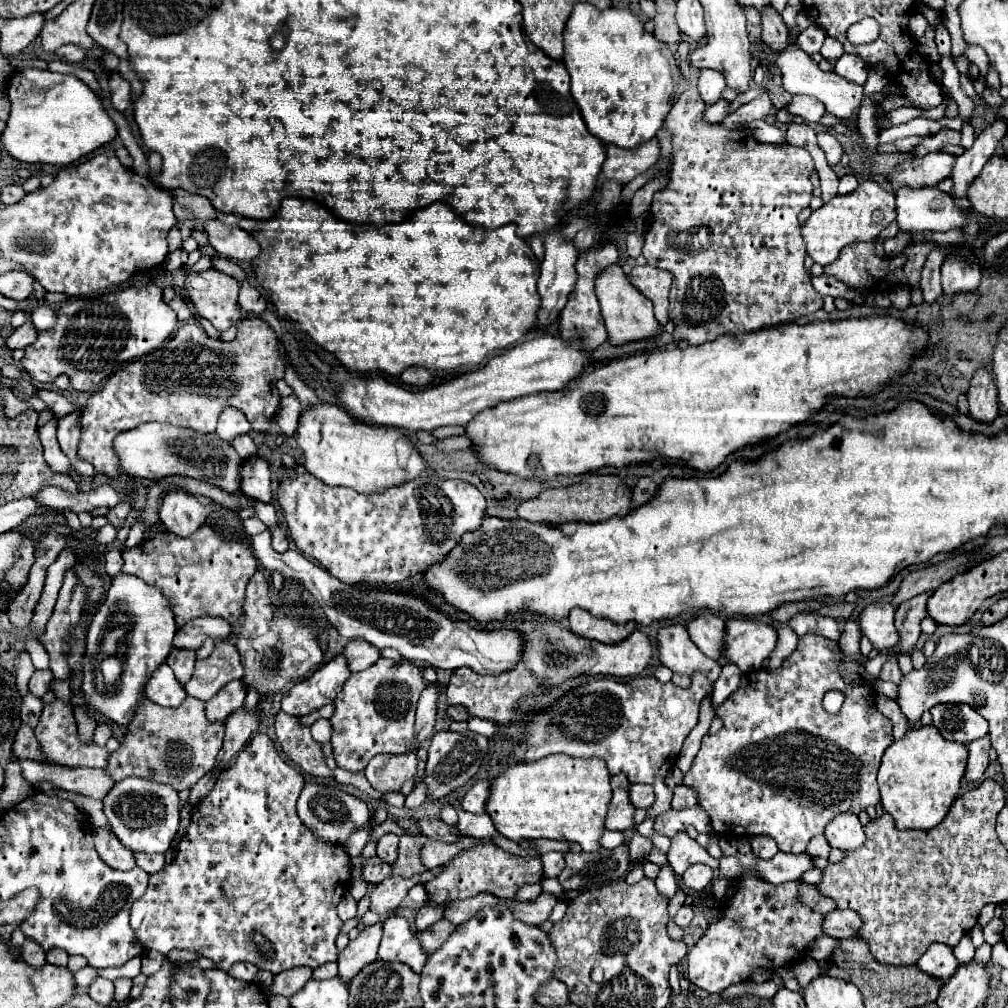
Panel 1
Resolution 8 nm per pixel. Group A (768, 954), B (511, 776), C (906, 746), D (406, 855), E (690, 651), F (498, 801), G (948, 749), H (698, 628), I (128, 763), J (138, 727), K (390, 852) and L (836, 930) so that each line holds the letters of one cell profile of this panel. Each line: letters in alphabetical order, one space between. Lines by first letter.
A
B F
C G
D
E
H
I J
K
L

